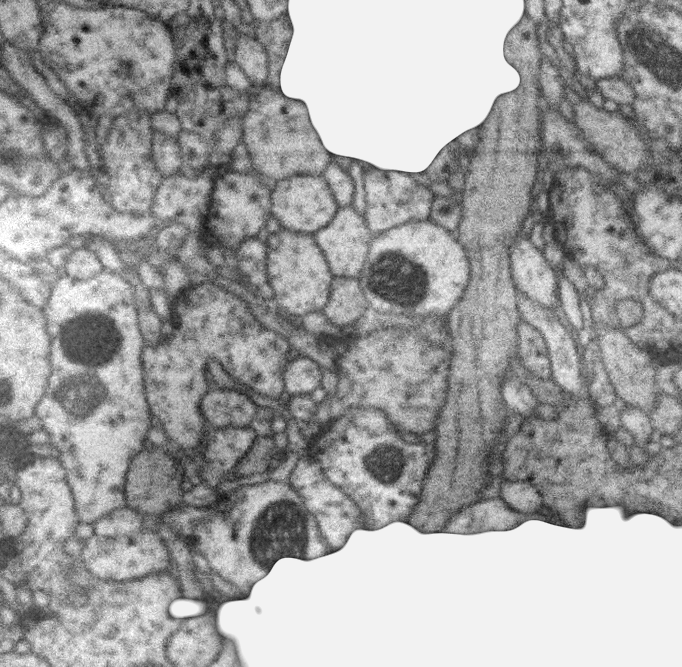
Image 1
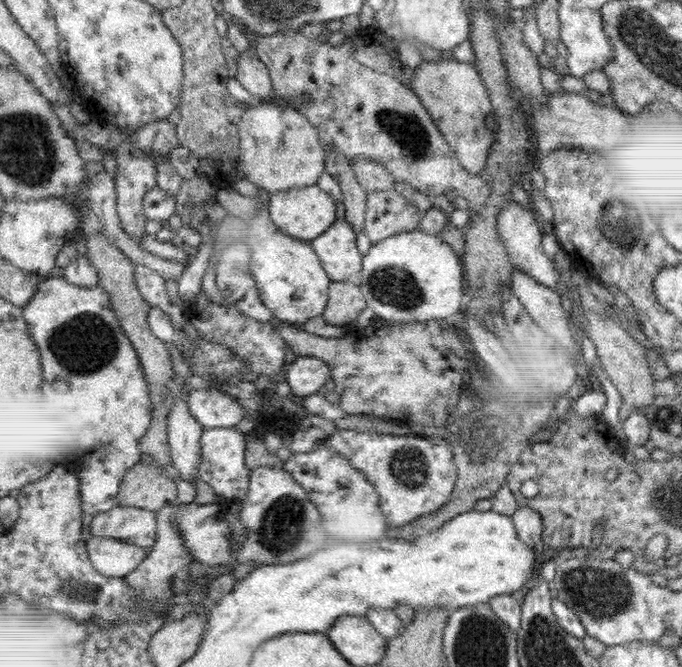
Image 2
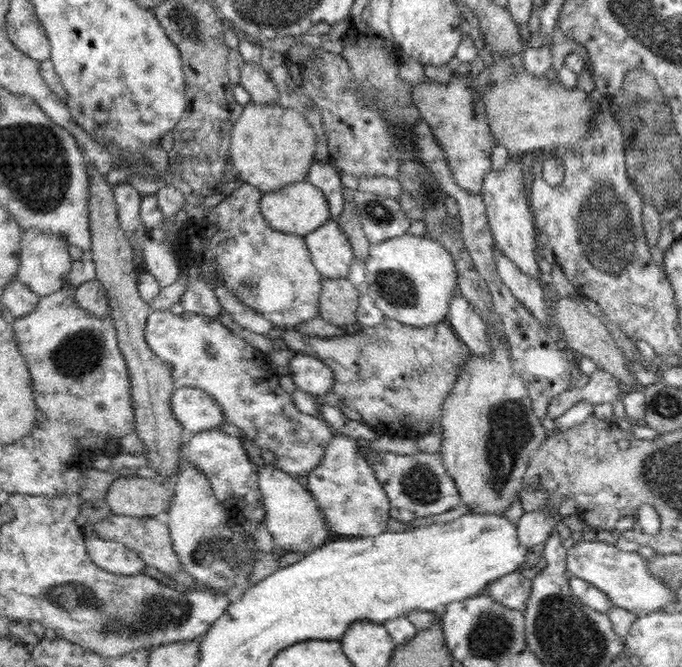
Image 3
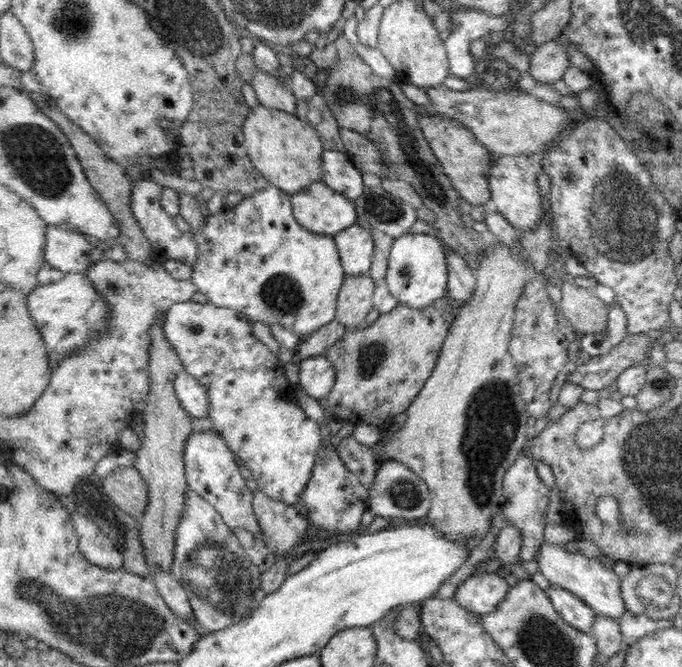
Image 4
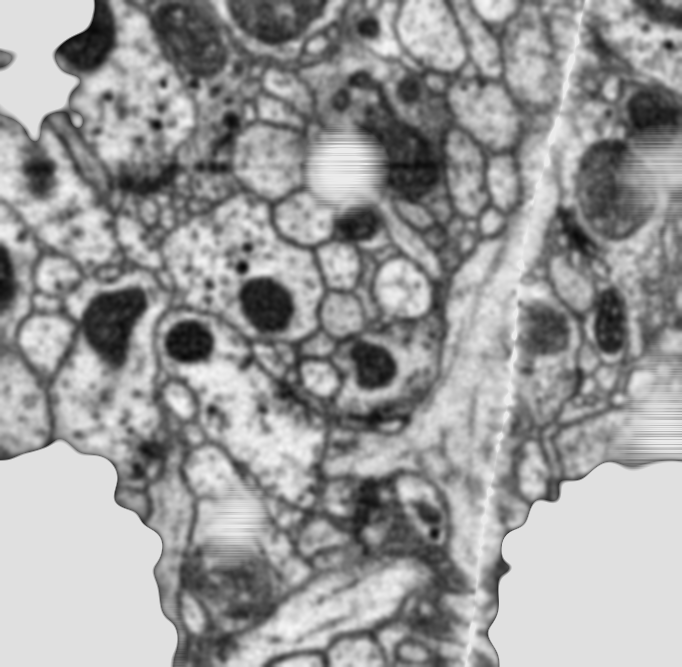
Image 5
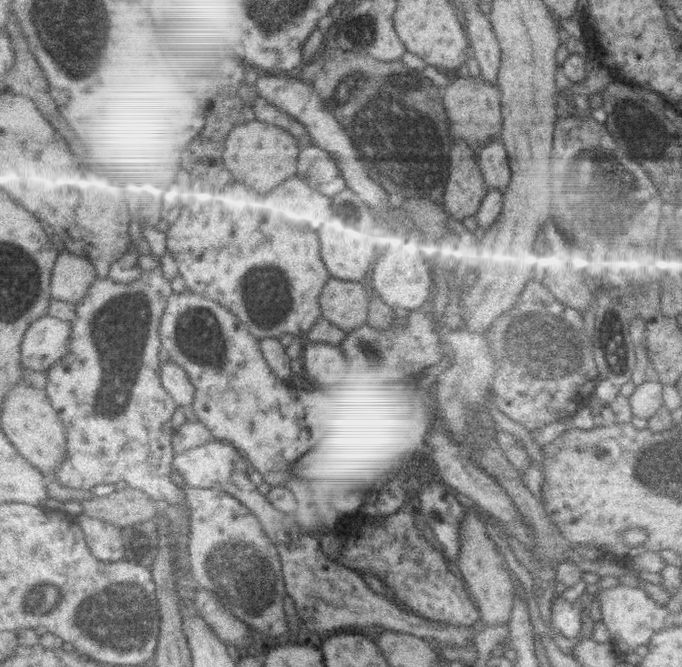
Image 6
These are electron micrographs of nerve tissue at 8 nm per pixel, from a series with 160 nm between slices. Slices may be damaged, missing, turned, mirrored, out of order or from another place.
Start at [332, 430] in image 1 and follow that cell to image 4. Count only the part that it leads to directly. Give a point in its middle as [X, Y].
[397, 492]

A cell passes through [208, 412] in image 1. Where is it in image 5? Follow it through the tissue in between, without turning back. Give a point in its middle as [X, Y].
[181, 402]

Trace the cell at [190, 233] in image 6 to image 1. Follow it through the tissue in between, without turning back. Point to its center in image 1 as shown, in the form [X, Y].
[303, 281]

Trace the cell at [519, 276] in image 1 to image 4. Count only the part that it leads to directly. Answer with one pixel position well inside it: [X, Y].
[517, 198]

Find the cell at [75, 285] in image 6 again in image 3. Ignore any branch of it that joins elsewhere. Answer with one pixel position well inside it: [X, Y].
[45, 263]

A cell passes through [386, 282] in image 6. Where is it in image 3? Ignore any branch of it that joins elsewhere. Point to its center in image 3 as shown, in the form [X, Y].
[412, 280]

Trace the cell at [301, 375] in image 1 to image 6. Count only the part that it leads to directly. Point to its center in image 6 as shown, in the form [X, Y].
[327, 364]

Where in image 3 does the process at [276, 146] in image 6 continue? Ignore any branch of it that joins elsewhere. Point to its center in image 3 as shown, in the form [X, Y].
[275, 147]

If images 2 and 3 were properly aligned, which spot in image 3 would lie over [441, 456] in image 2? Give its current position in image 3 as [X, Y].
[441, 465]

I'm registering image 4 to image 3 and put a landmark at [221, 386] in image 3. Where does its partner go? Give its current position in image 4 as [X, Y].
[229, 384]

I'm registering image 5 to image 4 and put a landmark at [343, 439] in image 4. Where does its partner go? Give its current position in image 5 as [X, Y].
[353, 439]

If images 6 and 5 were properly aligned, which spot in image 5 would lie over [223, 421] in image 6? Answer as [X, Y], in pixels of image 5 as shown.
[217, 425]

